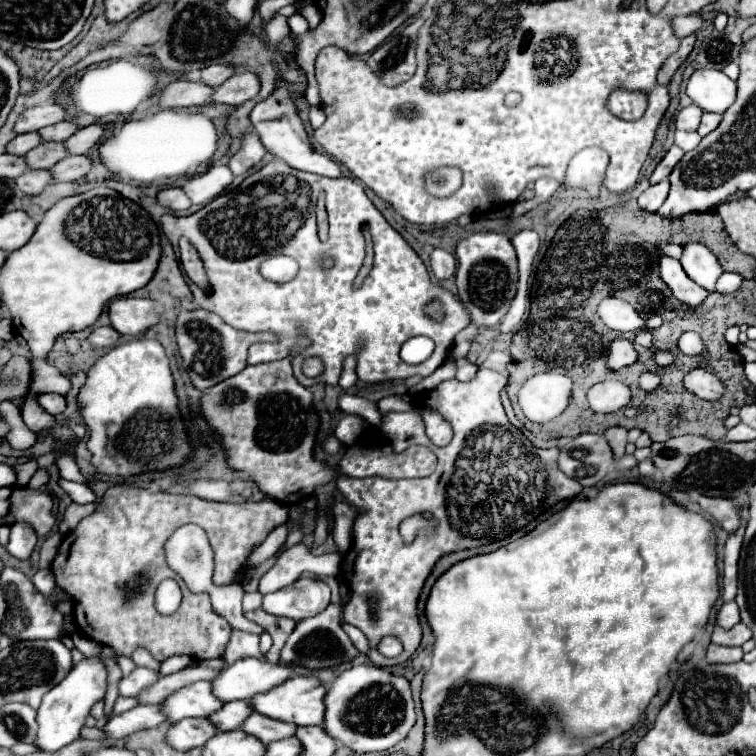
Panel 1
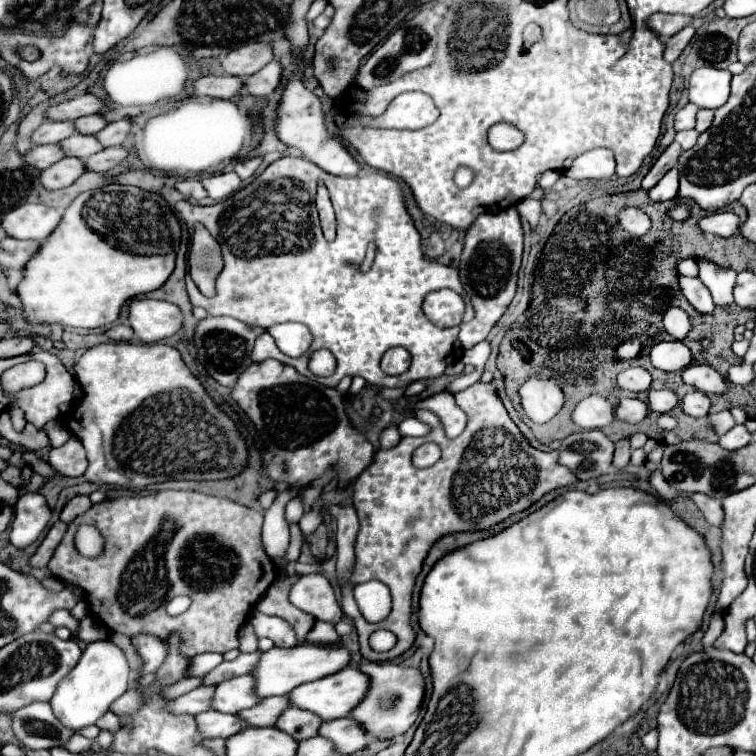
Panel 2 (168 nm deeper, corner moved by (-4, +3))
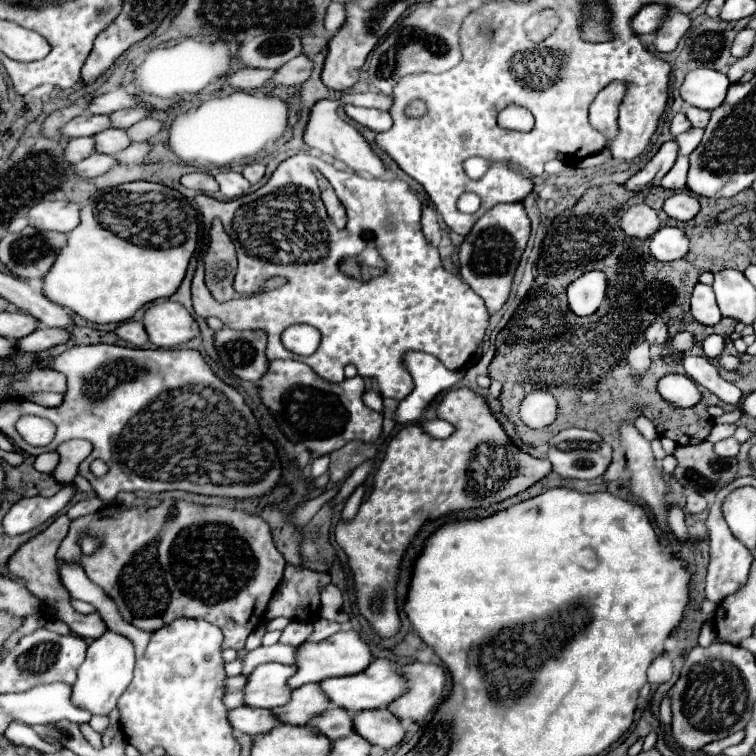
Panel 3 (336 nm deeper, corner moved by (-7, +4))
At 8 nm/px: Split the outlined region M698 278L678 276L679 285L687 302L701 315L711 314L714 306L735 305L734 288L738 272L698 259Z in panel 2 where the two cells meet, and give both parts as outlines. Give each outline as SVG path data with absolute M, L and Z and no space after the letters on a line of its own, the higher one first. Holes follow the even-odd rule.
M698 259L698 279L703 281L711 292L714 306L729 307L735 305L734 288L738 272L734 269L719 267L704 259Z
M678 276L679 285L687 302L701 315L714 311L714 301L707 286L698 278Z

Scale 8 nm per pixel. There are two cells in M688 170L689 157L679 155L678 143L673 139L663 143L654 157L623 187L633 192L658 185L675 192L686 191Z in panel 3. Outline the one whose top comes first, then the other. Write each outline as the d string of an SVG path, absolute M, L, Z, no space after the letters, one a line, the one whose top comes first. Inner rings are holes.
M673 139L663 143L645 166L631 176L623 187L629 191L641 191L650 186L658 186L666 173L672 169L679 156L678 143Z
M679 155L672 169L670 169L670 171L666 173L666 176L660 181L659 186L675 192L686 191L688 170L689 157Z

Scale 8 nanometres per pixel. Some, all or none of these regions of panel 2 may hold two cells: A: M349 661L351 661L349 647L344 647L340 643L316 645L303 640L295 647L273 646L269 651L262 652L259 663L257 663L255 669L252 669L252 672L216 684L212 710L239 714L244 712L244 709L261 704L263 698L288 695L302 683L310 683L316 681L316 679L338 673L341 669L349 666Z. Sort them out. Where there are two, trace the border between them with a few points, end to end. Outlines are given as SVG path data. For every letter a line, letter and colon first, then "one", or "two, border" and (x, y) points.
A: two, border (252, 672), (255, 677), (255, 691), (262, 698)

